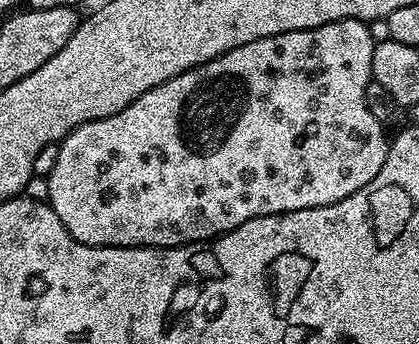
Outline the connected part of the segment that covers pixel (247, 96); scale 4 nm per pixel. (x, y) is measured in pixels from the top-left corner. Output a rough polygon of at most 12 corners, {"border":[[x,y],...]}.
{"border":[[364,20],[247,42],[60,141],[92,248],[180,248],[383,170]]}

